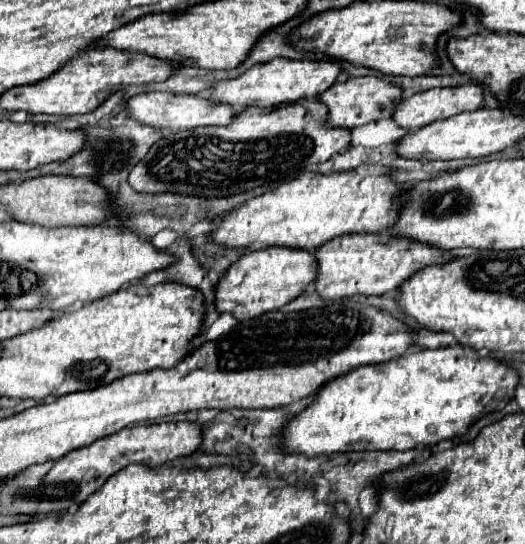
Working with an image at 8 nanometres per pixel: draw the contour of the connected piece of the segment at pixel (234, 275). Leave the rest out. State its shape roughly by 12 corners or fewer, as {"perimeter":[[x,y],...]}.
{"perimeter":[[246,251],[216,287],[238,321],[282,309],[316,279],[314,253]]}

